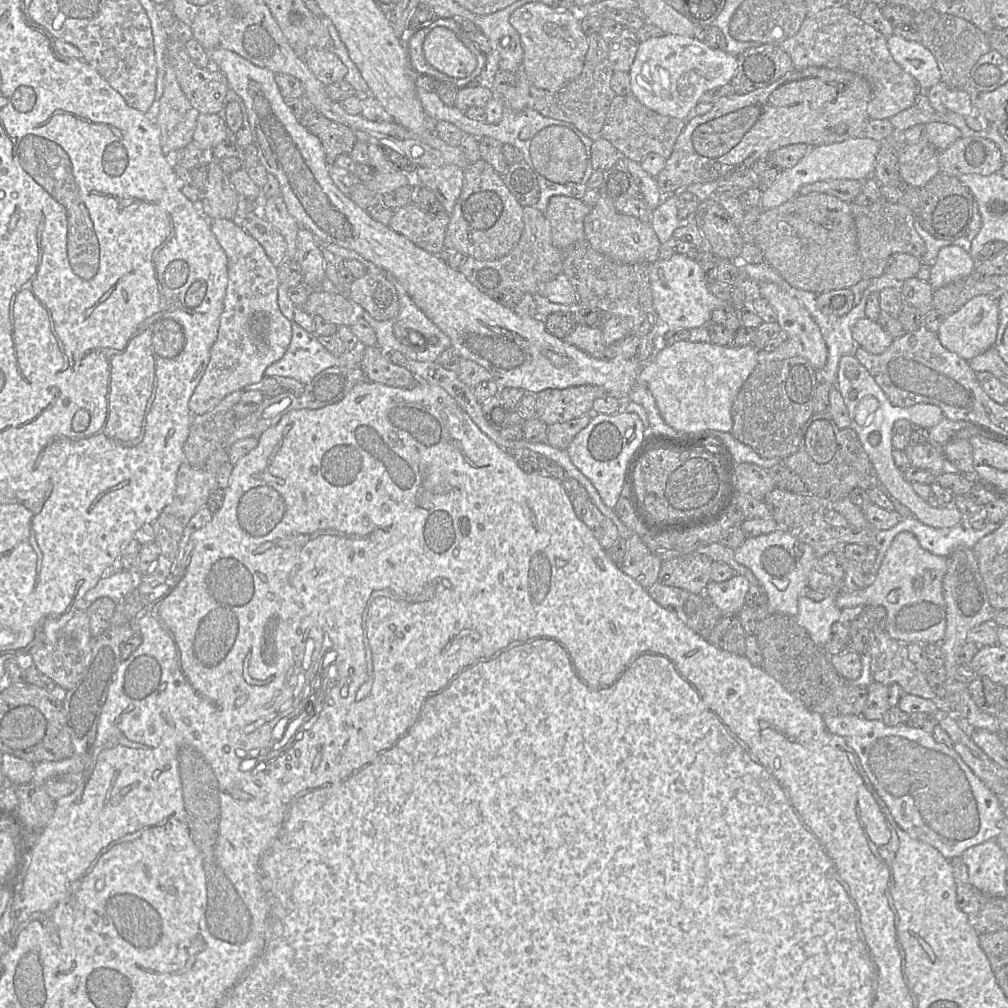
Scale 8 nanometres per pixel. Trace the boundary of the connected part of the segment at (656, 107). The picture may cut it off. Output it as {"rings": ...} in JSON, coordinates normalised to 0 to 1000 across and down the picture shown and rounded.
{"rings":[[[660,34],[656,37],[649,37],[649,38],[640,40],[638,42],[635,42],[631,57],[628,61],[628,63],[626,64],[624,71],[622,72],[625,75],[627,95],[631,99],[633,99],[639,105],[646,108],[647,110],[650,110],[651,112],[655,114],[664,115],[664,116],[681,120],[687,114],[687,110],[694,101],[694,96],[698,92],[700,92],[701,90],[707,87],[723,83],[730,71],[730,68],[731,68],[731,56],[722,53],[720,50],[707,49],[703,47],[699,42],[695,41],[689,36],[682,37],[682,36],[676,36],[676,35]]]}

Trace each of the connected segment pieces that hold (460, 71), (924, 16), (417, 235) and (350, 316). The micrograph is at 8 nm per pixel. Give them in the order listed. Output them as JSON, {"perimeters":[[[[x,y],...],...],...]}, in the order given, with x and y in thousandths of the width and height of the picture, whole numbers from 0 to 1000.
{"perimeters":[[[[431,26],[421,40],[424,62],[434,70],[449,76],[463,77],[473,66],[472,56],[448,30]]],[[[922,9],[907,14],[914,43],[929,58],[934,71],[934,81],[957,89],[964,67],[973,56],[984,50],[979,34],[954,18]]],[[[408,200],[390,210],[386,224],[417,246],[432,253],[440,253],[441,228],[445,217],[446,212],[440,206],[427,211]]],[[[313,288],[304,302],[296,305],[309,313],[317,313],[334,323],[347,324],[361,314],[361,307],[348,299],[343,291],[336,289]]]]}

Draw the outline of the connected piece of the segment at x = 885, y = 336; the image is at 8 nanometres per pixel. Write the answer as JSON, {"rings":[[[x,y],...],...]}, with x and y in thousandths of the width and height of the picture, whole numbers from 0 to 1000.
{"rings":[[[861,314],[853,316],[847,322],[845,333],[850,343],[865,351],[876,350],[887,337],[873,320]]]}

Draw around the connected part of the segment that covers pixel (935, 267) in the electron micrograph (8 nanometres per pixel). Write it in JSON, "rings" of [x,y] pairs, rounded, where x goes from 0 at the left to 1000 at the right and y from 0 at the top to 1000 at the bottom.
{"rings":[[[942,243],[932,249],[924,264],[921,280],[928,288],[960,275],[967,269],[967,265],[968,260],[961,250],[952,244]]]}

